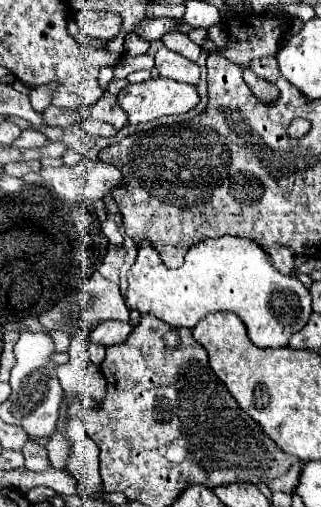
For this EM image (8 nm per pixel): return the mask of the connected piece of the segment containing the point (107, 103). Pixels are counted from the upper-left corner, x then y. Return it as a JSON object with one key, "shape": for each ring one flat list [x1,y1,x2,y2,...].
{"shape":[[114,78,112,82,106,86,104,96,102,96,94,106,84,108,84,118,108,122,108,124,112,124,116,130,120,130,120,128,128,122,128,116,126,116,126,112,122,112,122,108,118,106,118,92,128,83,127,79]]}

